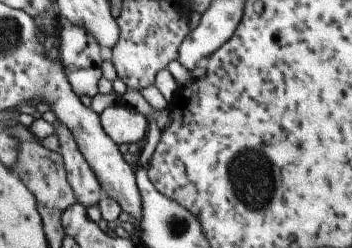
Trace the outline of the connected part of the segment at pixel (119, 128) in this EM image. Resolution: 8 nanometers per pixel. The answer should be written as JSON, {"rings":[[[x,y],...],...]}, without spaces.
{"rings":[[[119,101],[99,116],[102,131],[115,145],[137,143],[148,127],[146,117]]]}

